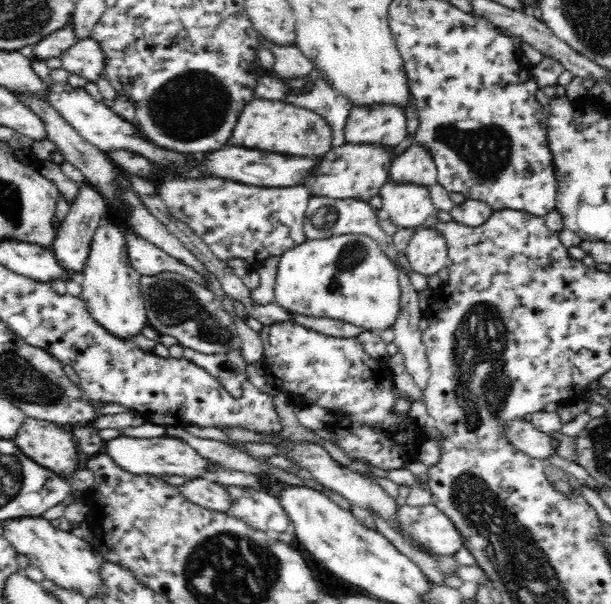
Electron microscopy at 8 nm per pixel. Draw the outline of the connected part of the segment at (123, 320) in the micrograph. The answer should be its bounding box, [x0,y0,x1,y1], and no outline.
[79,216,148,341]

